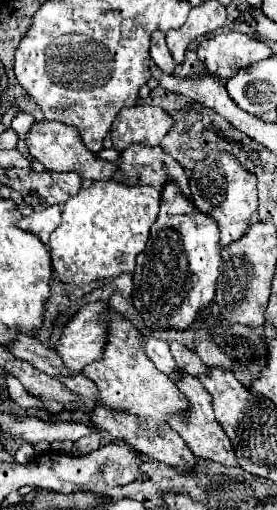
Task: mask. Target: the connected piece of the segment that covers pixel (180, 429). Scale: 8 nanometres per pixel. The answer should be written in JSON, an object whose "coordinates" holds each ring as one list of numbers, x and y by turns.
{"coordinates":[[183,372,183,376,179,376,179,380,175,382,177,388,187,396,187,402,191,404,191,408,187,408,185,416,171,416,171,428,183,436,185,444,191,448,191,452,199,458,209,458,215,462,221,462,225,466,237,466,235,462,235,454,233,454,233,444,229,442,229,438,225,436,221,424,215,420,213,408,211,408,211,396,209,392,201,386,201,382,189,374]]}

